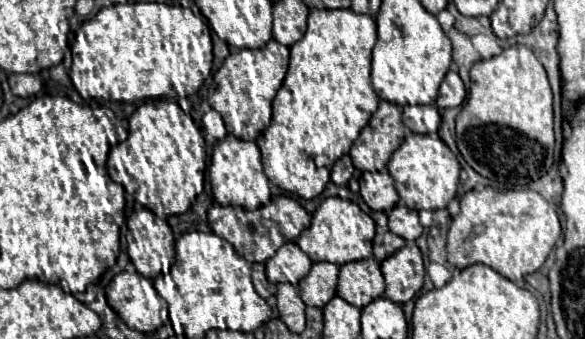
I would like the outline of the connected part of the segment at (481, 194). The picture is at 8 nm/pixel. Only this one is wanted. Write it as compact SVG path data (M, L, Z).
M490 186L482 190L470 190L462 196L460 200L460 212L452 218L452 224L448 228L448 262L460 270L472 266L472 264L486 264L506 276L508 280L518 280L524 278L526 274L536 272L550 250L554 248L562 228L556 216L554 206L544 200L538 192L534 190L494 190Z

